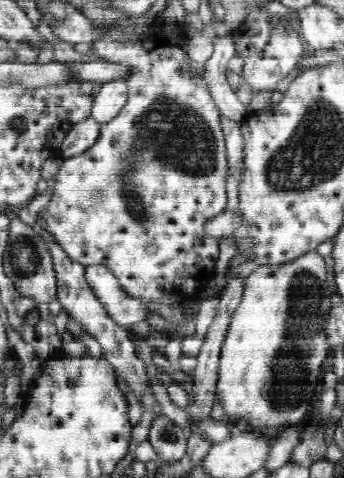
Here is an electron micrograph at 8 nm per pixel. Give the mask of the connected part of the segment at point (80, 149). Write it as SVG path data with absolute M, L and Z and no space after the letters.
M88 116L84 121L76 123L64 137L61 145L60 156L68 159L88 151L99 137L100 124Z

